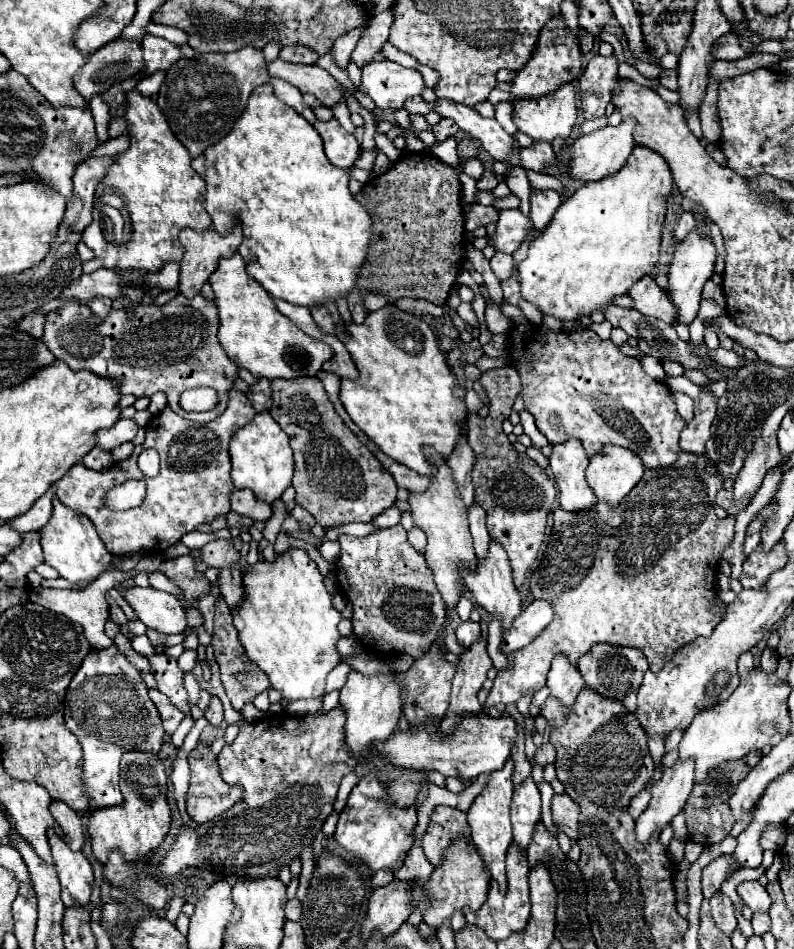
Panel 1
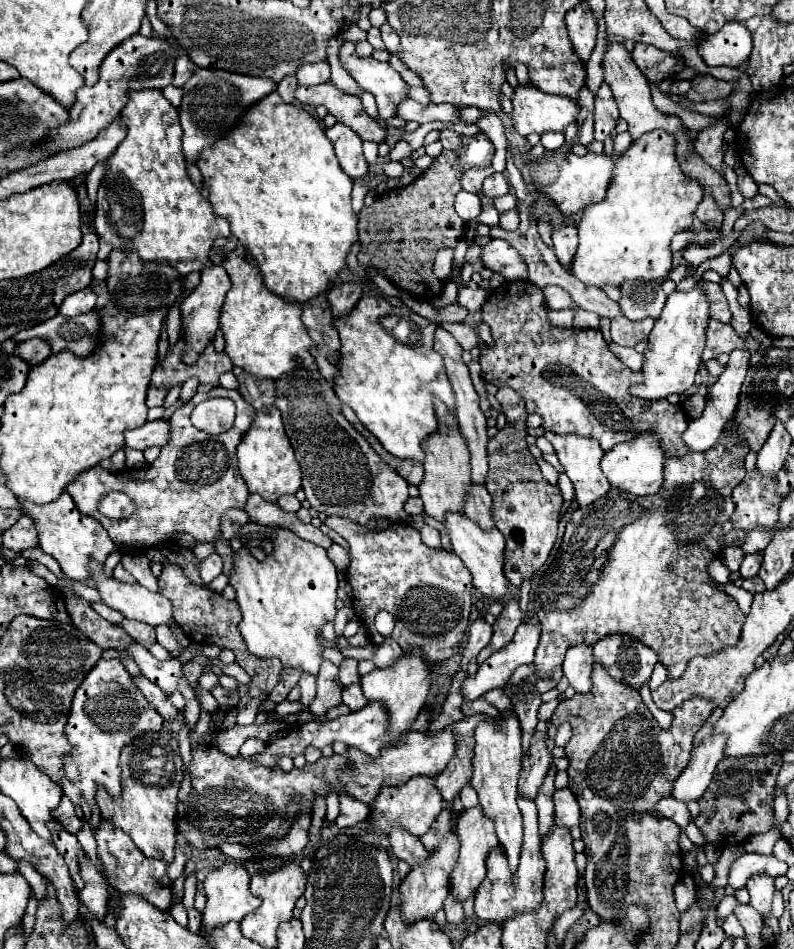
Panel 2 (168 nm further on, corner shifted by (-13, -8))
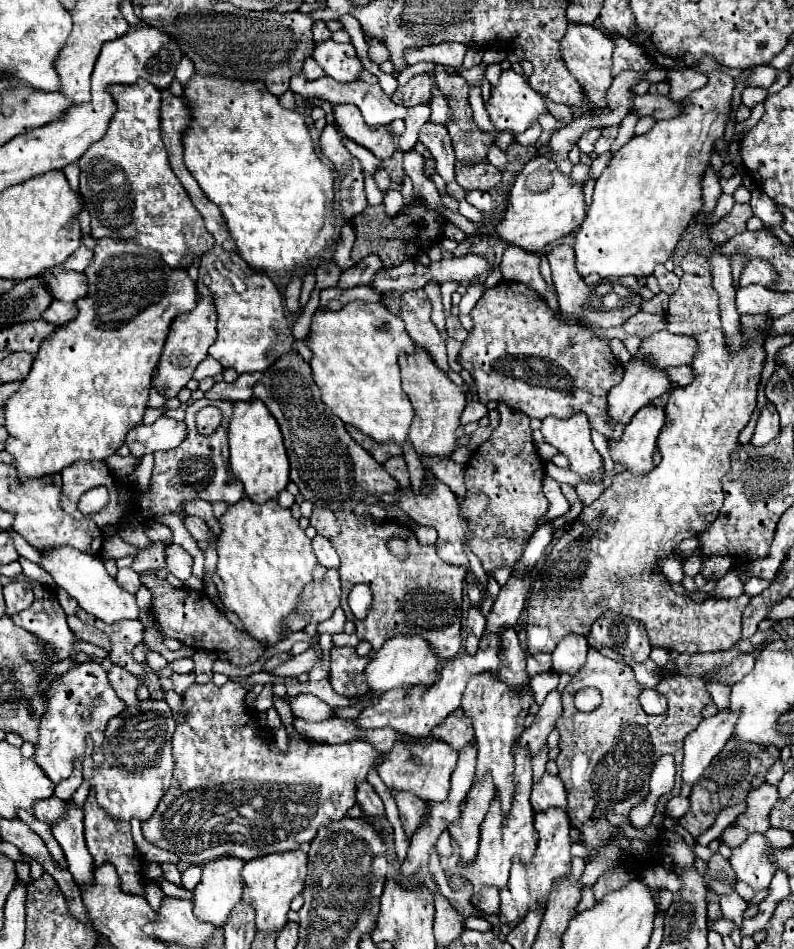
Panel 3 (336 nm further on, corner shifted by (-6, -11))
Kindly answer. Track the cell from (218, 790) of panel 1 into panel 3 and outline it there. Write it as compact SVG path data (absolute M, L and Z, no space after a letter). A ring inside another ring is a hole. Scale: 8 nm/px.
M212 682L208 684L190 684L186 688L186 692L182 694L182 702L184 702L184 722L180 722L176 726L176 732L172 736L172 754L174 754L174 776L172 776L172 786L168 788L168 792L162 796L156 812L150 816L150 820L146 820L142 824L142 834L148 842L152 842L154 846L174 852L180 862L184 864L196 864L202 866L214 858L220 856L238 856L242 860L252 860L252 858L260 858L264 854L272 854L272 852L286 852L286 850L296 850L302 842L310 842L318 828L328 826L334 820L340 820L346 816L346 812L354 806L356 802L356 780L366 780L368 770L372 768L372 764L380 764L382 762L382 754L370 746L368 742L346 742L346 744L318 744L314 740L308 738L300 738L300 740L288 740L288 752L280 752L274 744L274 740L270 736L264 736L260 732L260 724L258 718L252 710L248 710L244 706L244 696L246 690L238 684L238 682L226 682L224 686L214 686Z

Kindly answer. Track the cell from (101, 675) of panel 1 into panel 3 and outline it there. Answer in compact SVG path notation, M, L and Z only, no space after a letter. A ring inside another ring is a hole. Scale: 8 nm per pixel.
M84 662L62 674L48 690L46 694L48 706L46 712L40 718L38 724L38 744L34 760L38 766L48 774L48 778L58 784L60 780L68 778L72 774L72 764L78 758L84 758L86 750L86 738L92 736L96 752L94 762L102 764L104 756L98 748L102 744L102 736L106 730L106 724L112 716L118 716L122 708L122 700L118 700L116 692L110 688L110 682L106 680L106 670L98 662Z

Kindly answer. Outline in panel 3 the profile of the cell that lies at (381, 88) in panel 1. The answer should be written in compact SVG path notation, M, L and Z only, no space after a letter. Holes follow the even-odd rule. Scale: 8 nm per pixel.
M334 40L316 42L312 58L324 68L328 76L338 82L354 82L356 74L362 70L362 62L356 56L352 44L338 44Z

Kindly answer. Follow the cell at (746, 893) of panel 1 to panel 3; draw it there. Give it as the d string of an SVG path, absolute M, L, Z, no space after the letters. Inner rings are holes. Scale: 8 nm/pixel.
M750 834L738 848L732 850L730 864L736 872L736 878L750 884L756 892L768 888L774 878L776 866L768 860L772 846L764 834Z

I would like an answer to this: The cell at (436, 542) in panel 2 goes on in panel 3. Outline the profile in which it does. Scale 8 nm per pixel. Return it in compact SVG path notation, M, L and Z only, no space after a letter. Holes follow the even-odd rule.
M418 526L418 528L414 530L414 534L416 534L416 538L418 538L418 542L420 542L422 546L430 546L430 544L436 542L436 532L434 532L434 528L430 528L430 526Z

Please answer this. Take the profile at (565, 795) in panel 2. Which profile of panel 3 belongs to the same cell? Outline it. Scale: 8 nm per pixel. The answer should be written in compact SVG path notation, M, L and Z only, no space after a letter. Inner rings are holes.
M544 772L544 776L532 786L530 804L536 812L544 812L550 806L566 808L566 790L562 780L550 772Z

